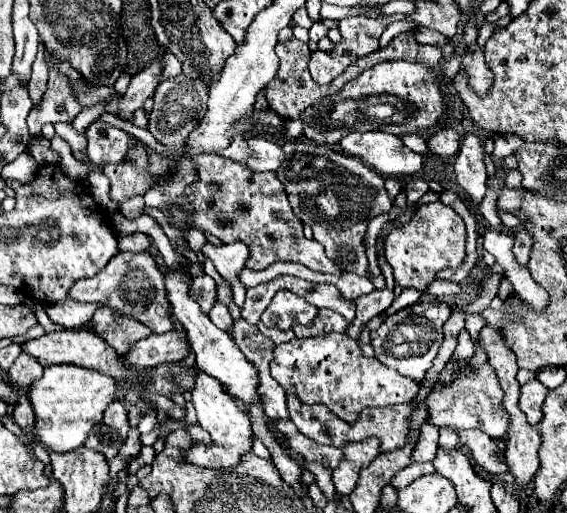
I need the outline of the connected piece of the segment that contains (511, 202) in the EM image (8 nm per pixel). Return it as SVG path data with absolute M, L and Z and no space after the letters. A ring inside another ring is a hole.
M503 189L501 195L499 195L499 199L497 199L497 207L503 209L503 211L507 211L507 213L511 213L511 215L515 215L519 211L521 203L523 203L523 193L519 193L515 189L511 189L511 191Z

